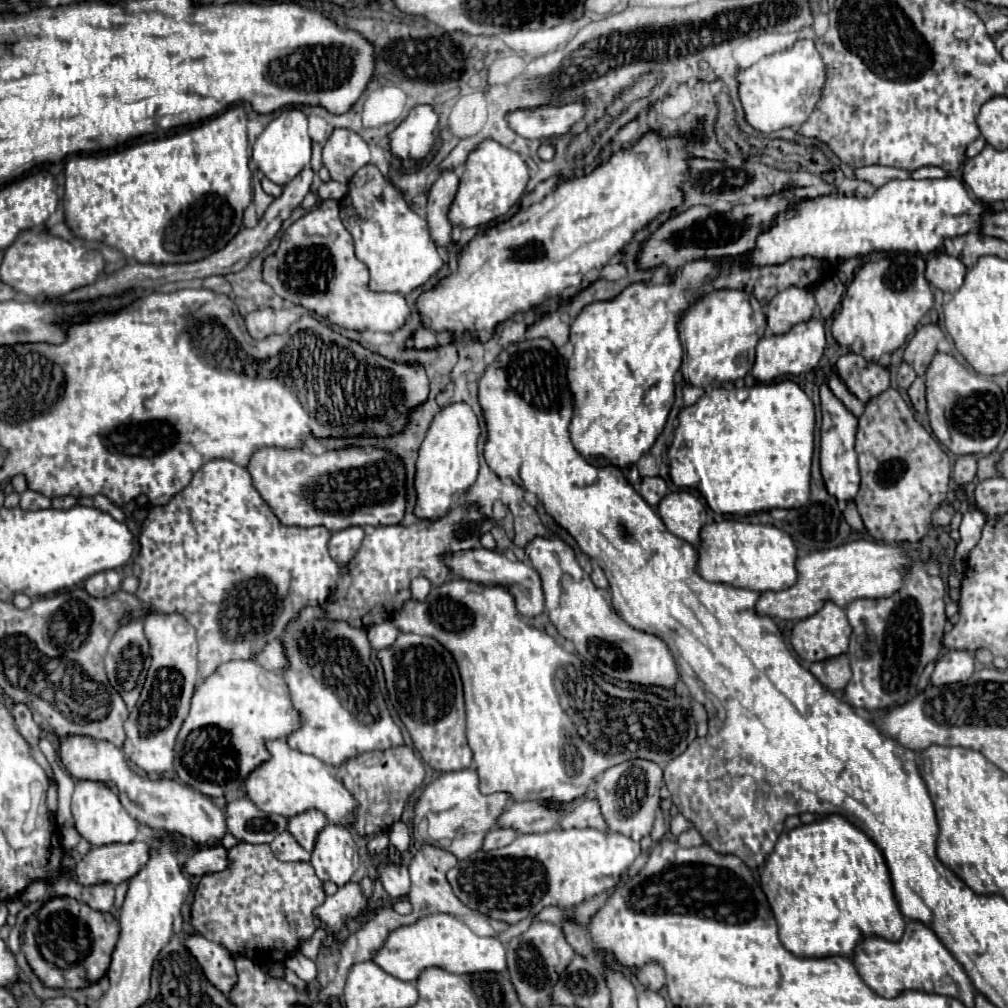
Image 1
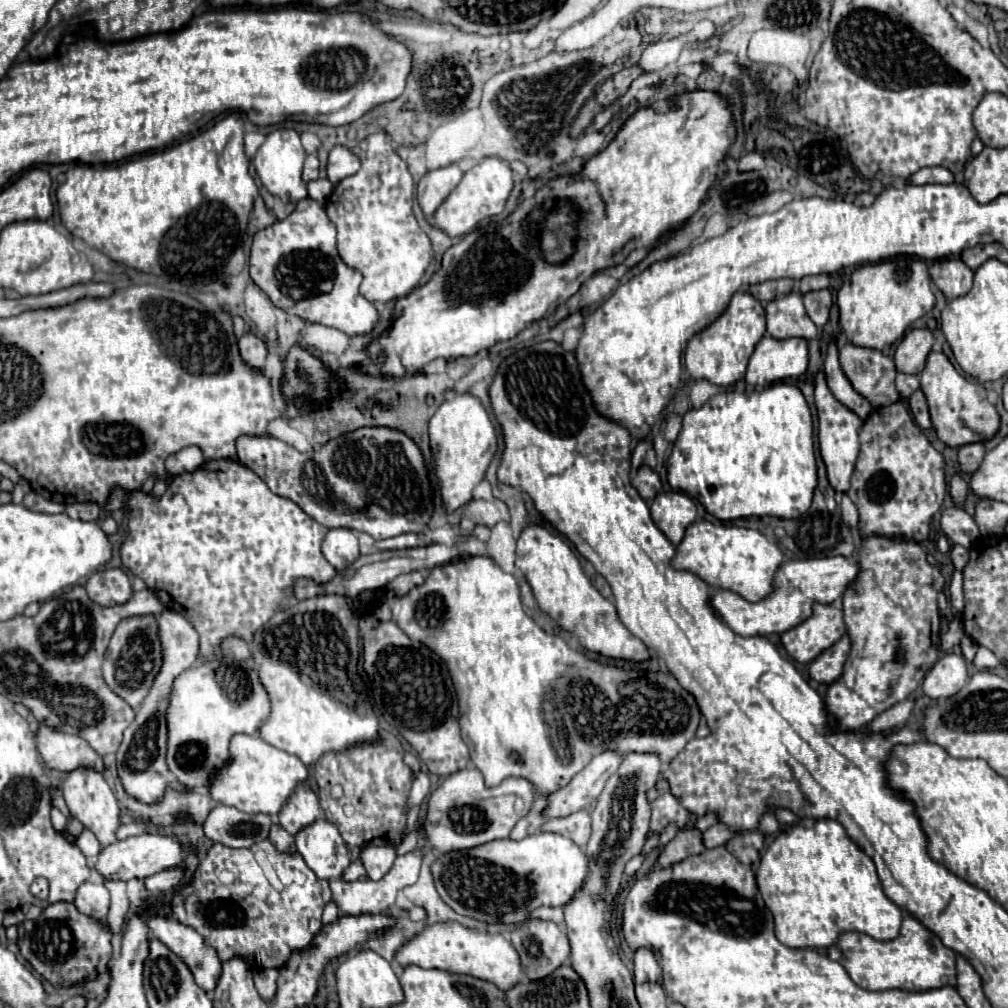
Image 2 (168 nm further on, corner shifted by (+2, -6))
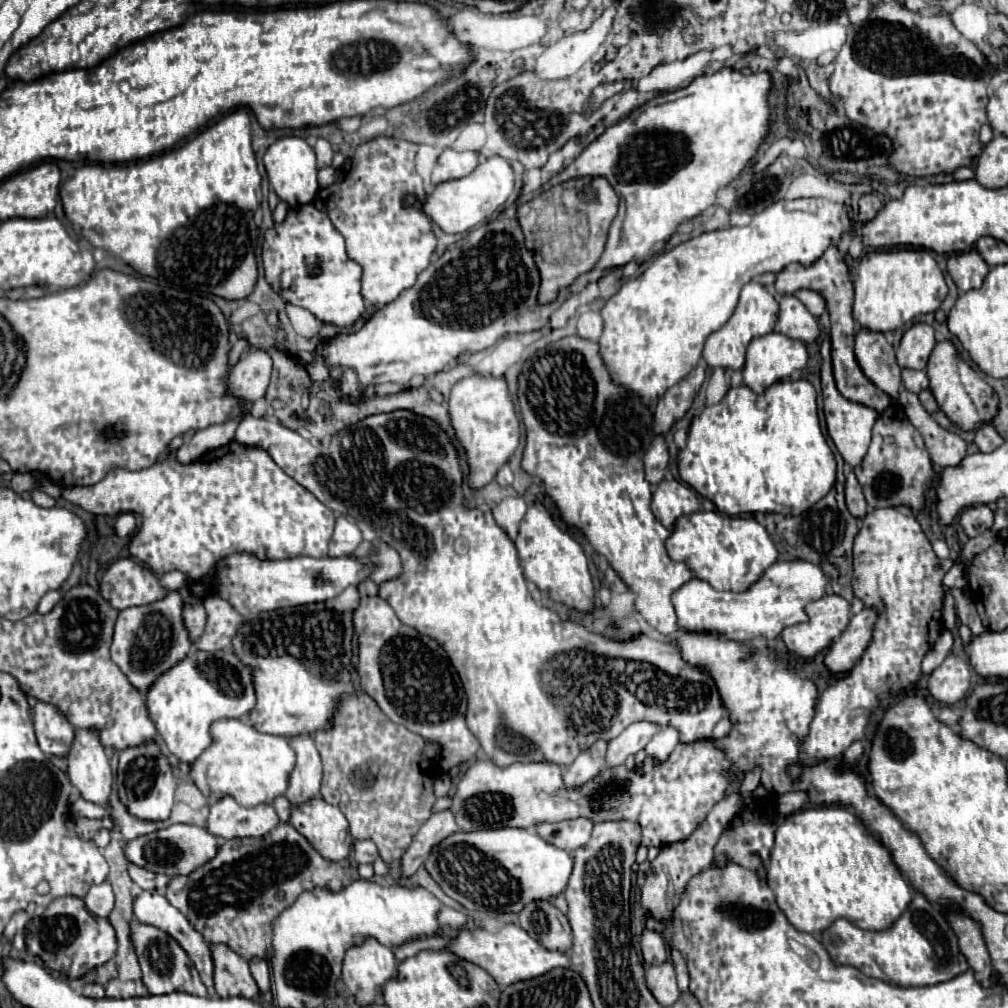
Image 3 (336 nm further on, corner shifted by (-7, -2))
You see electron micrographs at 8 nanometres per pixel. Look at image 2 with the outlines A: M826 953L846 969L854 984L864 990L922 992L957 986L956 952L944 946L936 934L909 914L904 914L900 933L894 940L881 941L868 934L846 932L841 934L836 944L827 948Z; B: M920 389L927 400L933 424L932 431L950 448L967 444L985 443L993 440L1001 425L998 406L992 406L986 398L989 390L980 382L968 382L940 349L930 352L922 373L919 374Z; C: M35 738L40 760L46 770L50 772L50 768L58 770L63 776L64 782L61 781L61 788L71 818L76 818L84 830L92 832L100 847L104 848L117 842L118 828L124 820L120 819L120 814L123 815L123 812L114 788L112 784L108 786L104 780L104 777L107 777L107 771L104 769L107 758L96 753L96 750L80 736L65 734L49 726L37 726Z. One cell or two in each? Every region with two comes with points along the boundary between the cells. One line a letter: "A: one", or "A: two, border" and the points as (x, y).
A: one
B: one
C: two, border (105, 774), (87, 766), (80, 766), (63, 776)

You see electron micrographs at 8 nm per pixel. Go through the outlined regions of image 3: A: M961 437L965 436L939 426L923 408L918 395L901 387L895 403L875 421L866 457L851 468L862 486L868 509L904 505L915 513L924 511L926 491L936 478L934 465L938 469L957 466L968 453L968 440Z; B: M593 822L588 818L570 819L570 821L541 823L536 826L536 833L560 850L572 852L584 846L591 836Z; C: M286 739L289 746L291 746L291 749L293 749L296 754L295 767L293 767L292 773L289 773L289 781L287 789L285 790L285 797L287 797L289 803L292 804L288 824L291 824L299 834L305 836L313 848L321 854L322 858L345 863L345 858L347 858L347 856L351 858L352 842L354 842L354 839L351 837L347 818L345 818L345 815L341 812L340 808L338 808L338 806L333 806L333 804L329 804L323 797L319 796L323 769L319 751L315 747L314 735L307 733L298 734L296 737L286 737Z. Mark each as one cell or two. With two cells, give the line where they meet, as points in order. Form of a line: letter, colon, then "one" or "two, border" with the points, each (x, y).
A: two, border (895, 402), (902, 408), (906, 417), (920, 434), (929, 457), (934, 464)
B: one
C: two, border (318, 796), (302, 804), (292, 805)

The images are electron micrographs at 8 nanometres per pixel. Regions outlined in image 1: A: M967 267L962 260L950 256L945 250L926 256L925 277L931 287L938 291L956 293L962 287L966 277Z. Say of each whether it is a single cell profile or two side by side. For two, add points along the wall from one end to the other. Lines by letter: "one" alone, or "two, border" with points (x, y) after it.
A: one

